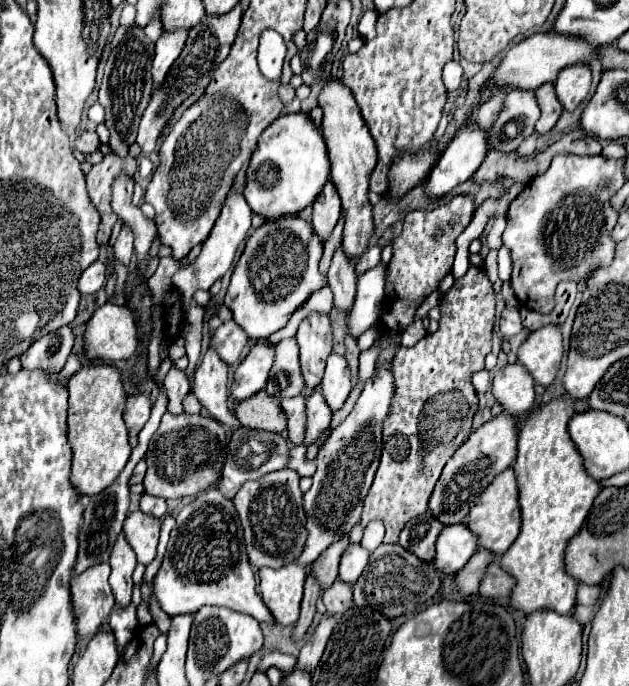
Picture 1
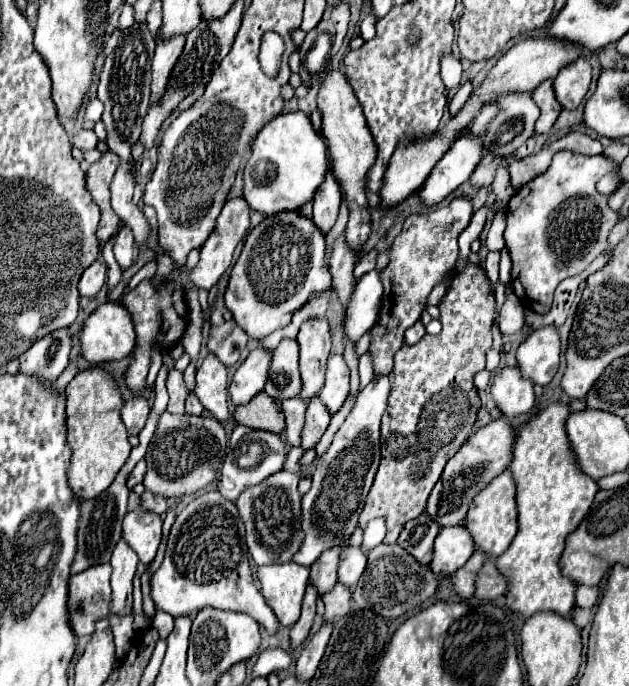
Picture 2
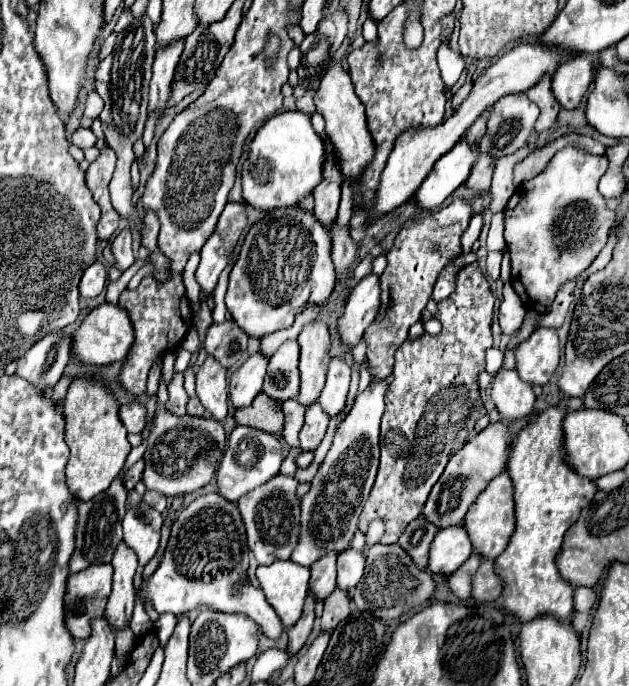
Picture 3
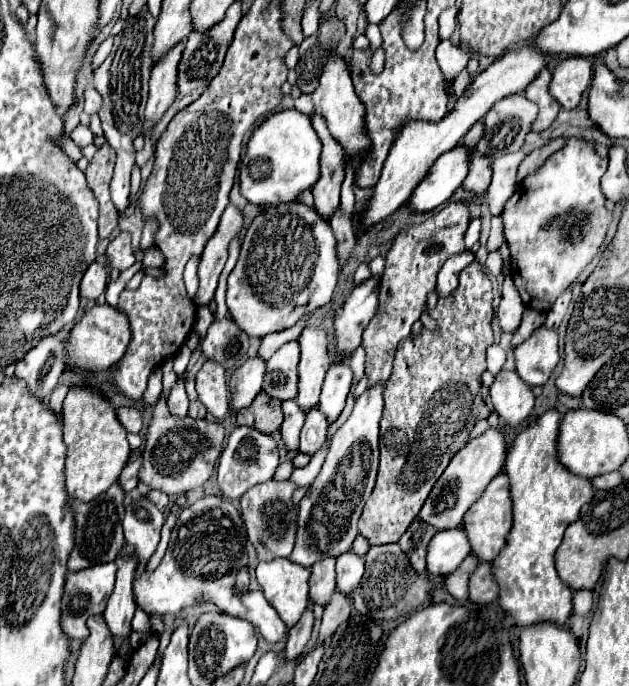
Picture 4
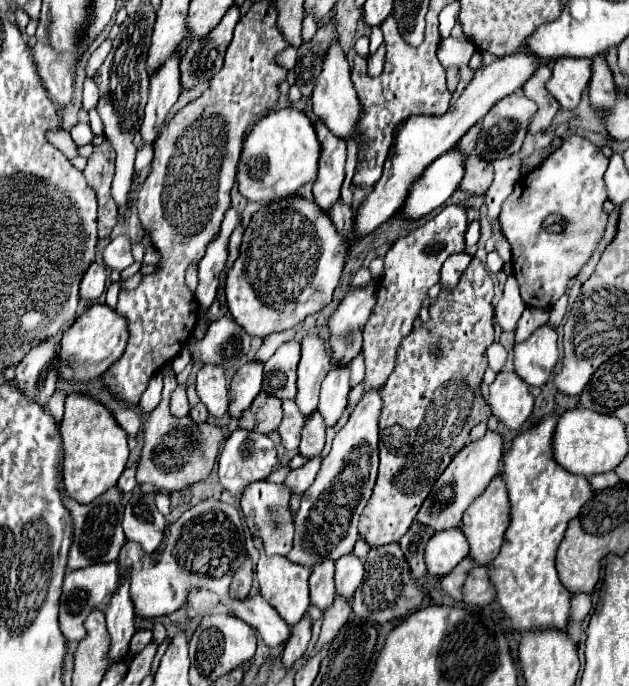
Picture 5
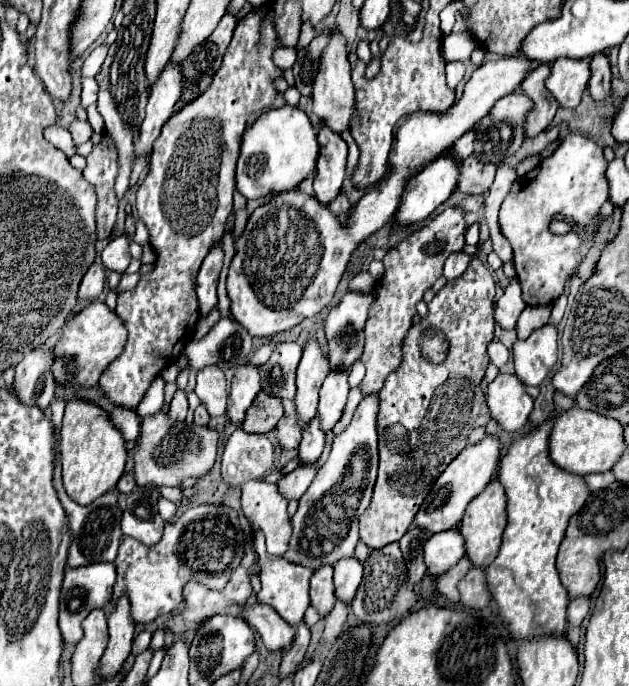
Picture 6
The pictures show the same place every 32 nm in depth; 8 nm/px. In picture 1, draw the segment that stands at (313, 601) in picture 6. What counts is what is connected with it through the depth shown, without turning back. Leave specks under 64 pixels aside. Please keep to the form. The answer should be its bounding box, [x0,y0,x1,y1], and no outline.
[310,538,348,590]

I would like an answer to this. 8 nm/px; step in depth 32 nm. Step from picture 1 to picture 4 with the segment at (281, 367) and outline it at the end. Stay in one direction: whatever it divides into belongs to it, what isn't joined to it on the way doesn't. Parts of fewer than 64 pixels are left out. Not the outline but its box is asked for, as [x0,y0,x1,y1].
[262,342,298,400]

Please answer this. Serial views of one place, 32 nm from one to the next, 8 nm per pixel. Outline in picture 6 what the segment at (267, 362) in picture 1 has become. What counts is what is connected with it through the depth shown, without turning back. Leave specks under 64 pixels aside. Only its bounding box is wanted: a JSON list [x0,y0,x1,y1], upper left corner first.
[226,364,260,428]

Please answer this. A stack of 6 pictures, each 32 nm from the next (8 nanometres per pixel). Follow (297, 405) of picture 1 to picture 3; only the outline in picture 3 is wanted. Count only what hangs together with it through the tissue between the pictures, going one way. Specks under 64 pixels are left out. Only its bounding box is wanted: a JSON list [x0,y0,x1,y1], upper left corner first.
[282,400,306,448]

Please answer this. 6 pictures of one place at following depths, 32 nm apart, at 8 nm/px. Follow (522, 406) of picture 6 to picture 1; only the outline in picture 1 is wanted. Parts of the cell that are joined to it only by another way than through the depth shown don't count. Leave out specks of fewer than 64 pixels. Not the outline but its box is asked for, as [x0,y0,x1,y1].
[492,364,534,416]

